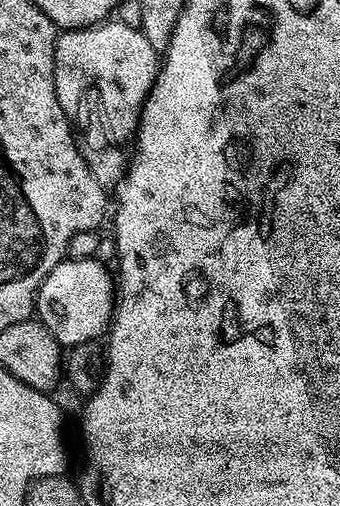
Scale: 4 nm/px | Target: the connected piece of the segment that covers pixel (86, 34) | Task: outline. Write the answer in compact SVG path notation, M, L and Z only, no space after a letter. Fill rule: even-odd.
M104 20L81 30L63 30L55 39L53 80L57 100L69 116L79 110L81 100L92 89L101 100L105 132L116 143L134 139L139 117L159 74L160 55L145 40L143 31L118 20Z

